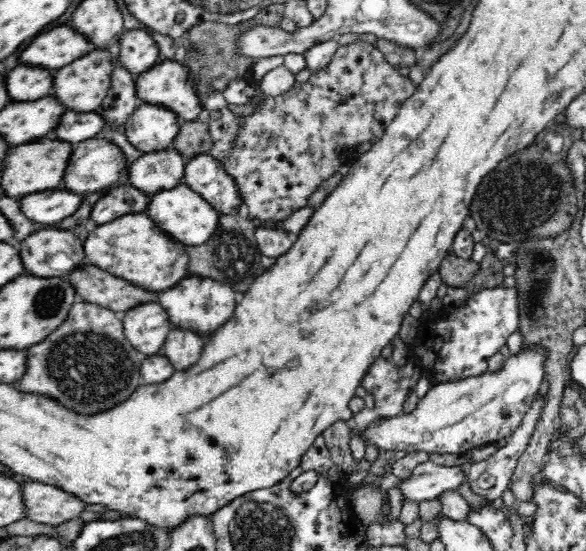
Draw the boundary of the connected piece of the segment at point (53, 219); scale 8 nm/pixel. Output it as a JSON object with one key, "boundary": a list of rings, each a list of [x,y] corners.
{"boundary":[[[59,188],[21,196],[16,201],[26,219],[43,227],[54,227],[59,221],[73,215],[79,209],[83,198],[69,190]]]}

